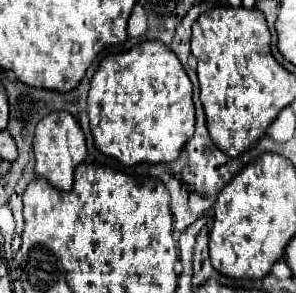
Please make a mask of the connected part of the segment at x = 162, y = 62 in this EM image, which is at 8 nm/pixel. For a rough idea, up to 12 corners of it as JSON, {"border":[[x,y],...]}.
{"border":[[161,41],[91,79],[95,147],[171,163],[195,131],[191,81]]}

